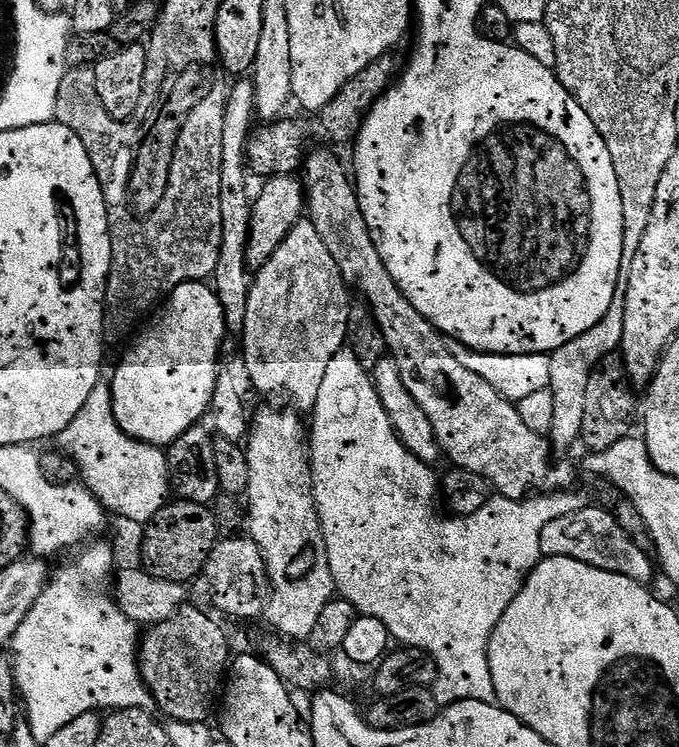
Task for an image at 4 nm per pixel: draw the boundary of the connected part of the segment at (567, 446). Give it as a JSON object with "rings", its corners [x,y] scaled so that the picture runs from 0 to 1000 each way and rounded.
{"rings":[[[909,388],[898,415],[863,447],[851,447],[834,463],[810,475],[810,519],[816,527],[816,570],[810,580],[810,593],[820,606],[837,605],[851,594],[857,581],[857,558],[863,550],[863,515],[869,501],[887,485],[887,479],[903,475],[912,467],[919,446],[922,426],[922,394]]]}

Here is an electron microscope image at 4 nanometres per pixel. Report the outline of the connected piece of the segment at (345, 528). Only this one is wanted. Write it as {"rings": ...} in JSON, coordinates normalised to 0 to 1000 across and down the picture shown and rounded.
{"rings":[[[502,469],[492,474],[486,491],[480,494],[480,507],[474,511],[474,523],[468,527],[465,545],[457,553],[457,598],[459,602],[459,655],[465,668],[465,681],[471,689],[471,703],[477,711],[480,726],[480,742],[486,752],[486,768],[493,791],[508,803],[514,803],[526,817],[526,821],[545,827],[557,827],[563,838],[568,838],[573,853],[579,858],[604,867],[619,867],[630,873],[642,884],[648,905],[642,909],[639,925],[642,937],[651,945],[703,937],[717,942],[730,942],[730,925],[728,913],[722,908],[722,886],[719,885],[719,861],[728,849],[728,843],[739,833],[739,822],[757,806],[757,801],[769,790],[772,778],[778,770],[788,763],[798,746],[795,743],[795,727],[798,726],[798,710],[816,693],[834,693],[834,688],[854,685],[859,680],[867,679],[869,669],[865,669],[850,656],[813,656],[806,661],[785,661],[775,669],[753,669],[744,664],[730,661],[725,668],[691,691],[669,691],[648,687],[642,676],[642,659],[645,664],[645,637],[641,637],[638,628],[624,621],[586,586],[580,570],[574,565],[574,554],[568,554],[568,544],[560,541],[554,526],[554,517],[549,505],[538,498],[536,491],[527,485],[527,479],[517,469]]]}

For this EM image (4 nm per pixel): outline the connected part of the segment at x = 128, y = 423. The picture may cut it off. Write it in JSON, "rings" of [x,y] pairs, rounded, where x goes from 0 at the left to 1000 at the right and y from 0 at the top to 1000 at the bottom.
{"rings":[[[281,375],[258,386],[216,434],[218,440],[212,446],[208,443],[193,456],[194,467],[184,474],[183,483],[162,505],[165,542],[171,564],[181,578],[216,594],[246,597],[308,556],[315,517],[327,491],[324,465],[333,451],[327,404],[318,398],[318,387],[311,379]]]}

